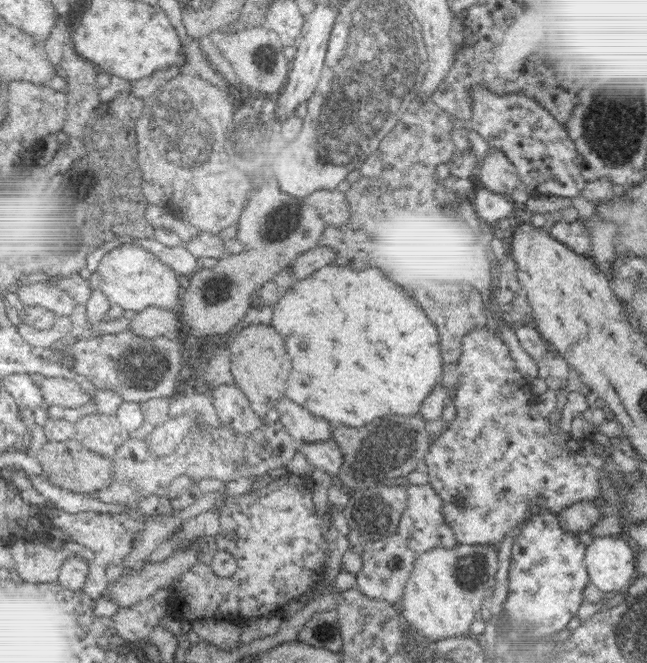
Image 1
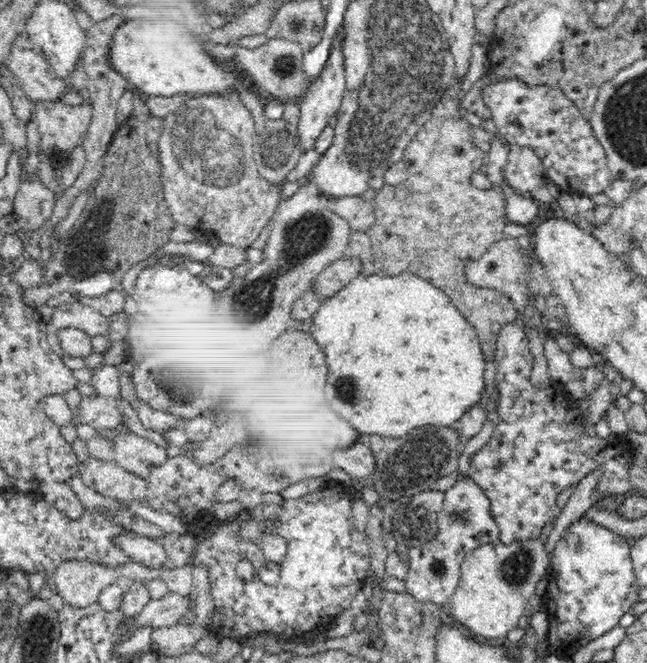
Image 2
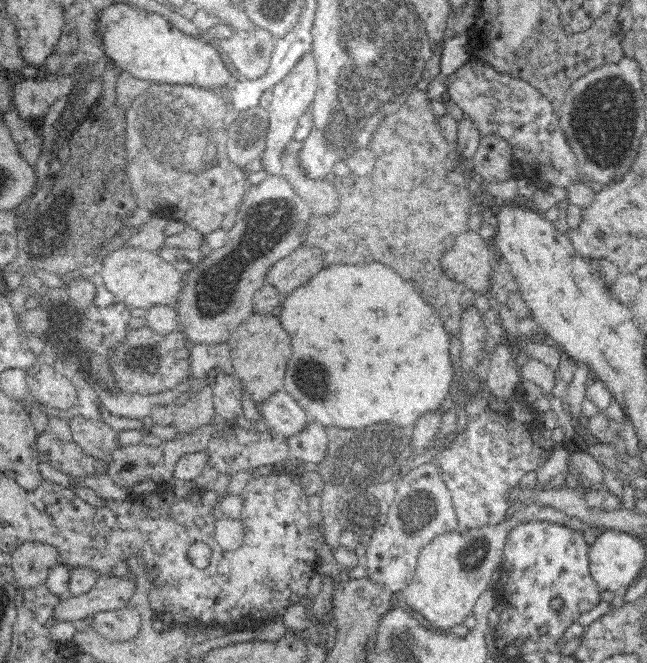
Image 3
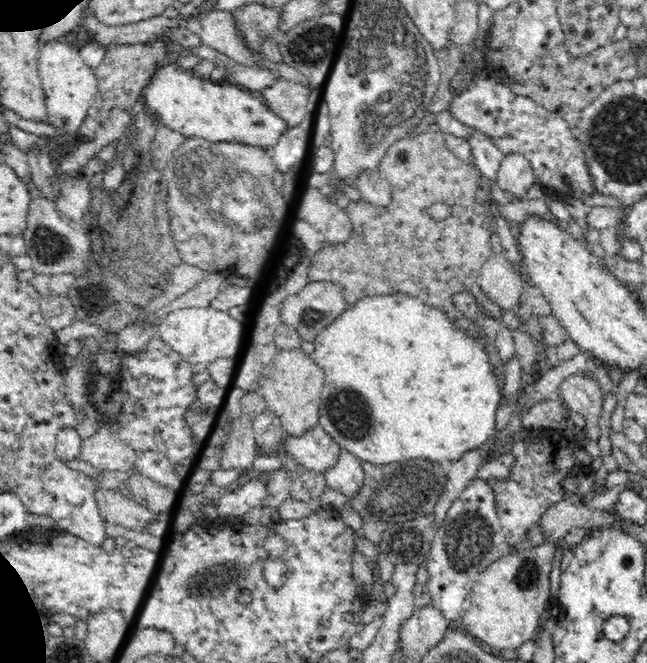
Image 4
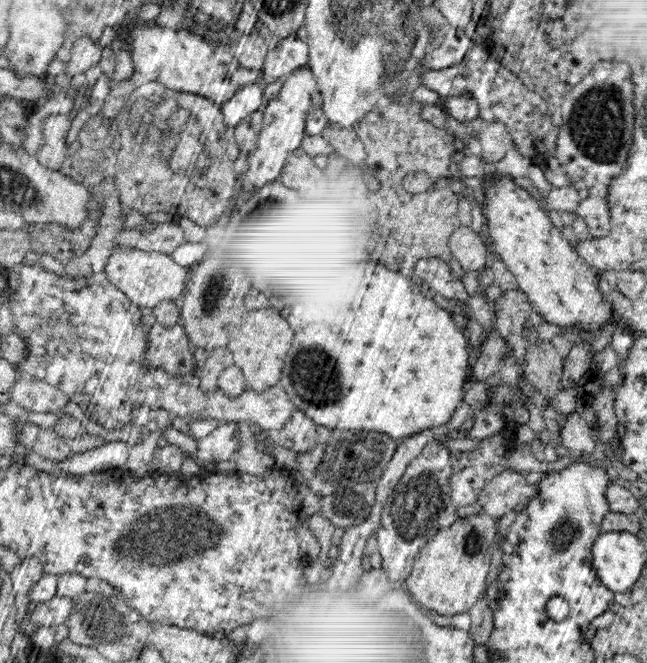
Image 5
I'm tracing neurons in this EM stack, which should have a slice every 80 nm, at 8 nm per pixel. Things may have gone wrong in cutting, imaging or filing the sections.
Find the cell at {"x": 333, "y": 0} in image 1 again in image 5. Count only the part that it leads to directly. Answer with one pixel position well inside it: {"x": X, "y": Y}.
{"x": 284, "y": 129}

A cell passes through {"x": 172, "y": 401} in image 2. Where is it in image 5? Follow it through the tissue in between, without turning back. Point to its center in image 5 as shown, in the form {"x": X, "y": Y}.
{"x": 166, "y": 349}

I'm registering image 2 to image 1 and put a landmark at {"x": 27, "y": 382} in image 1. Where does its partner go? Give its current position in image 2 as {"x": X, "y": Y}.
{"x": 65, "y": 404}

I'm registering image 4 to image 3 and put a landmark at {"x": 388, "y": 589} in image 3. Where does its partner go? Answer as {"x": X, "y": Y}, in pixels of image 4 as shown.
{"x": 445, "y": 622}

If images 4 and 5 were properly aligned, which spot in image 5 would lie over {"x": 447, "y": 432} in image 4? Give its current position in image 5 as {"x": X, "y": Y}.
{"x": 408, "y": 402}

